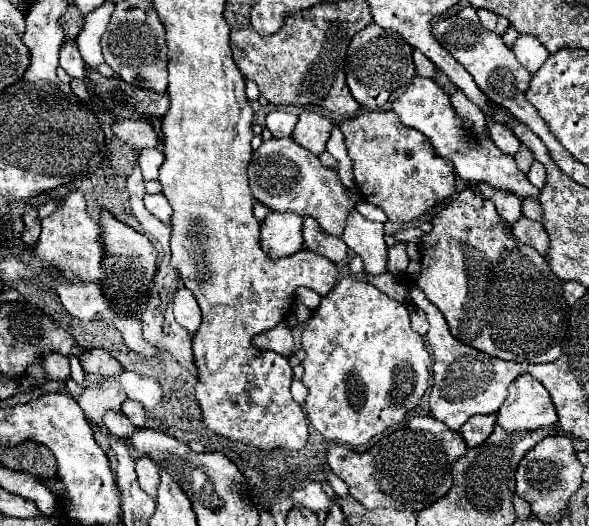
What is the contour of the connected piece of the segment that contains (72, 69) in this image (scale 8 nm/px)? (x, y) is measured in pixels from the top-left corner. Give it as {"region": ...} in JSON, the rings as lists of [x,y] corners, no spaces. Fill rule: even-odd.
{"region":[[[76,39],[72,43],[66,43],[62,45],[60,49],[60,67],[74,79],[84,79],[84,61],[80,57],[80,51],[78,51],[78,45],[76,45]]]}

